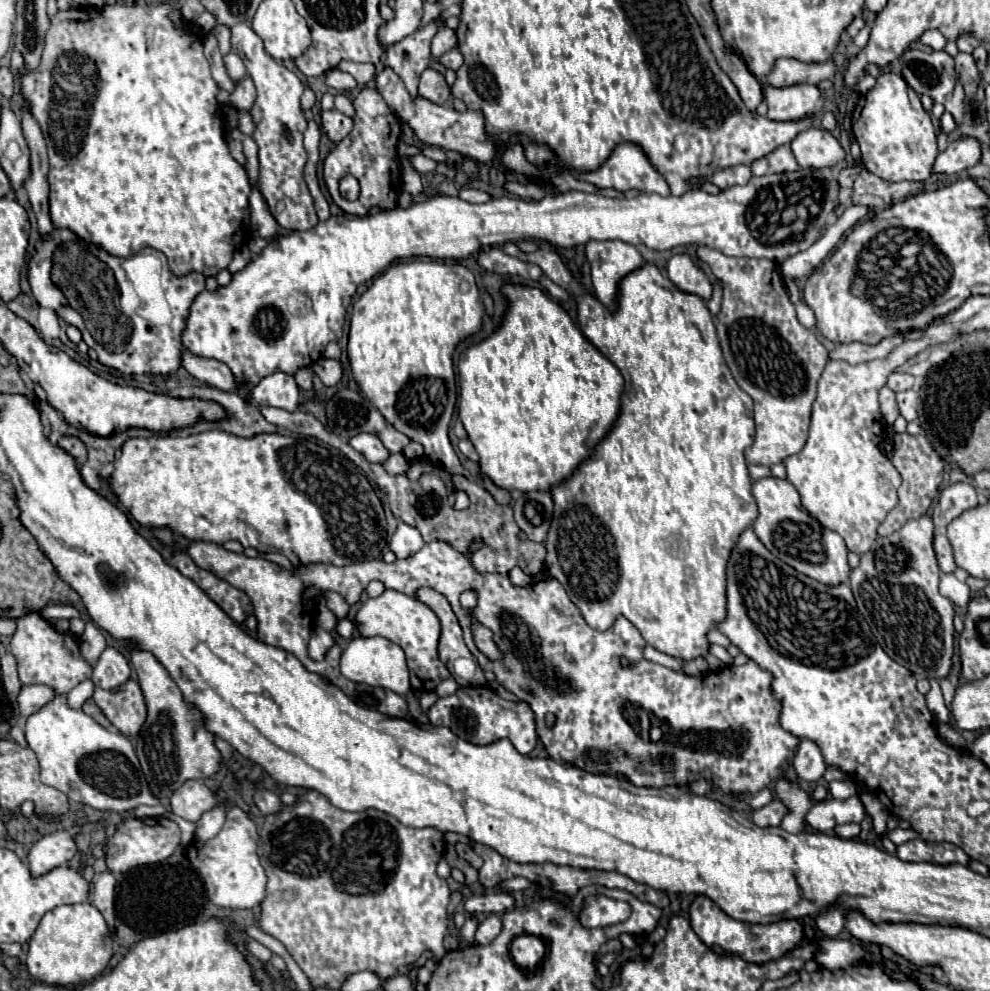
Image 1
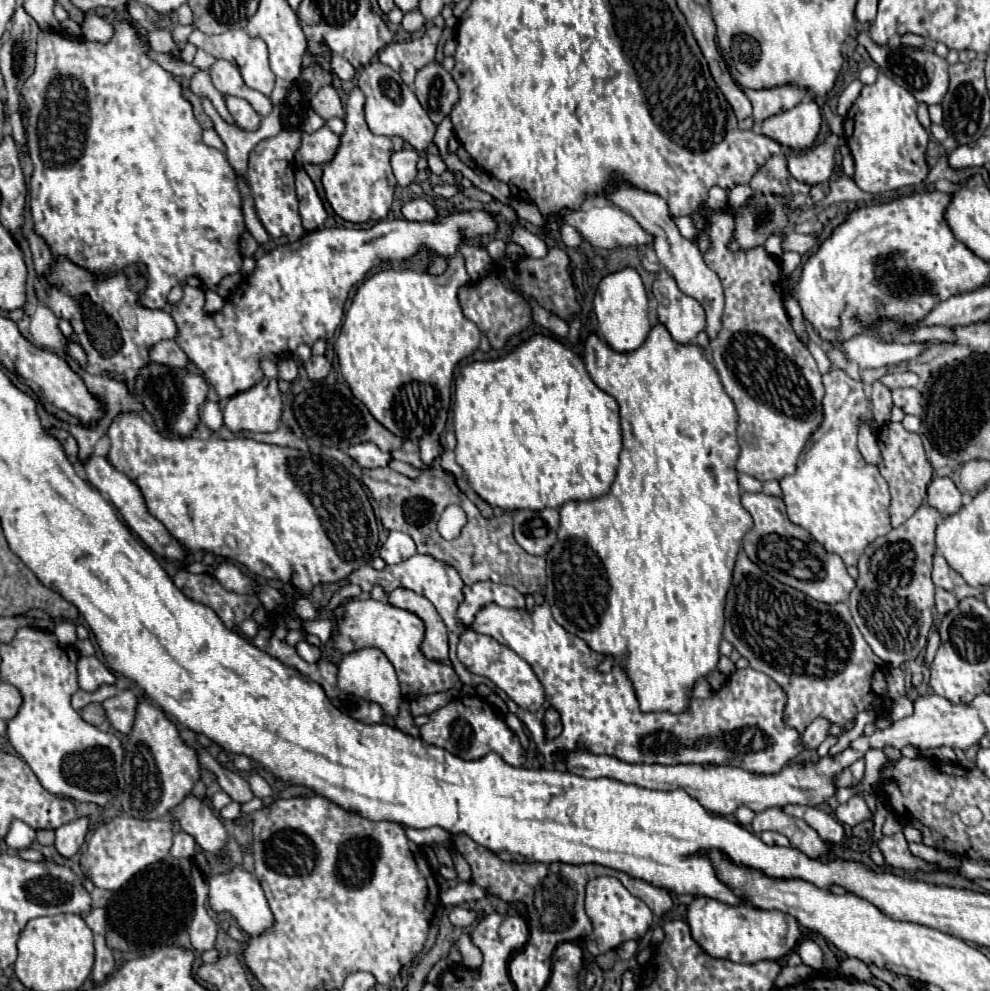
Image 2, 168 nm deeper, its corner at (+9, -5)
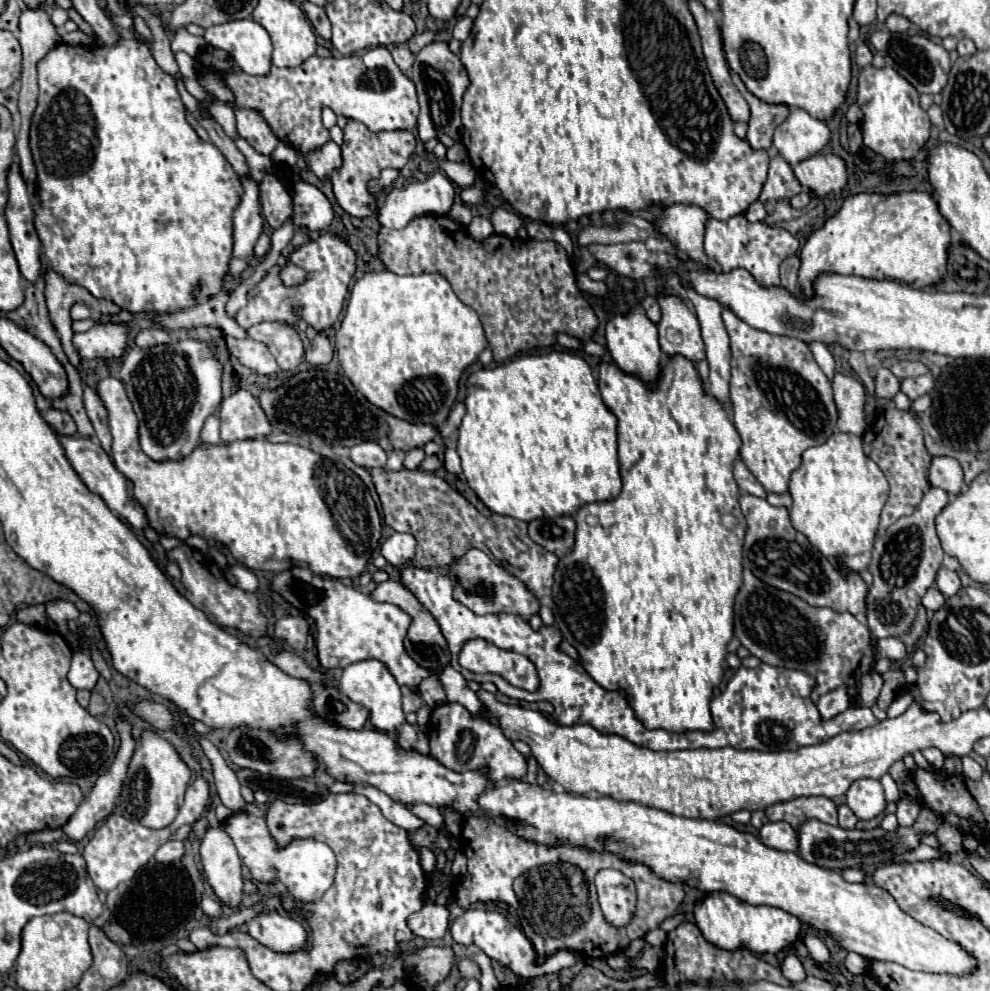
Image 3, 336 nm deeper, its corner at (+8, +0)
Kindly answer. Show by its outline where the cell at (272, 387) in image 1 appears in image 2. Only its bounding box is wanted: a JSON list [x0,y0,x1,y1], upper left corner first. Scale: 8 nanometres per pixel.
[224,376,282,432]

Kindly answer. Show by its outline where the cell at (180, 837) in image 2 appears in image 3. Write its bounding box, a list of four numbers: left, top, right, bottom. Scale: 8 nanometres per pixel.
[155,841,185,863]

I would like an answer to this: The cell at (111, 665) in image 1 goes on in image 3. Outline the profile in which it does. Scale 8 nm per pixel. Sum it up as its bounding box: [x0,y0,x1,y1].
[69,653,99,689]

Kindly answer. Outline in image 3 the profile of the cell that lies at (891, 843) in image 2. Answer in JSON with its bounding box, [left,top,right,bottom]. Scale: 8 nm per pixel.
[897,799,921,827]

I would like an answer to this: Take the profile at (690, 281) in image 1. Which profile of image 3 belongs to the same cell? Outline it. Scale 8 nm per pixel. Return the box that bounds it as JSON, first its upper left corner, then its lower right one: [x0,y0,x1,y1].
[657,293,705,363]

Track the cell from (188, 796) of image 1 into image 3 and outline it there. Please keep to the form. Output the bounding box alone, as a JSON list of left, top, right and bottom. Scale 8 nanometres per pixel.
[199,825,243,907]

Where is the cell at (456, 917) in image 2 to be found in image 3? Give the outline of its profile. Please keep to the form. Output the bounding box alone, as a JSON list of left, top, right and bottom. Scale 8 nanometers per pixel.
[409,903,449,939]

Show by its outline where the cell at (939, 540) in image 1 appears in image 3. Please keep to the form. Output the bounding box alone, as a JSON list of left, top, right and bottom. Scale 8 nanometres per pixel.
[937,567,961,597]

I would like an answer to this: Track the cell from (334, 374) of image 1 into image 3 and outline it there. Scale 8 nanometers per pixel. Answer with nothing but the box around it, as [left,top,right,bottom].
[305,333,333,365]

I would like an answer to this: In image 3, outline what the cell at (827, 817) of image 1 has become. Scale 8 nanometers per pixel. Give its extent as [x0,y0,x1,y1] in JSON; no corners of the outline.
[845,779,887,819]

